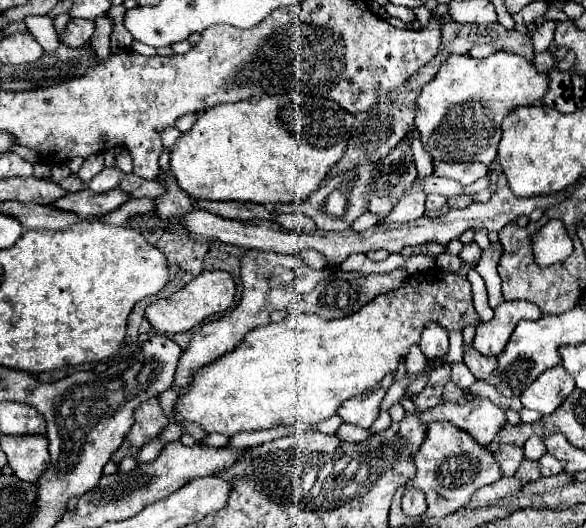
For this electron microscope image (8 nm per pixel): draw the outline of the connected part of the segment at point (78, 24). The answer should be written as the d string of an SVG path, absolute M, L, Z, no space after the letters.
M73 18L67 28L59 34L59 42L69 46L69 48L81 48L83 44L89 42L89 38L95 32L95 22L91 20L77 20Z

